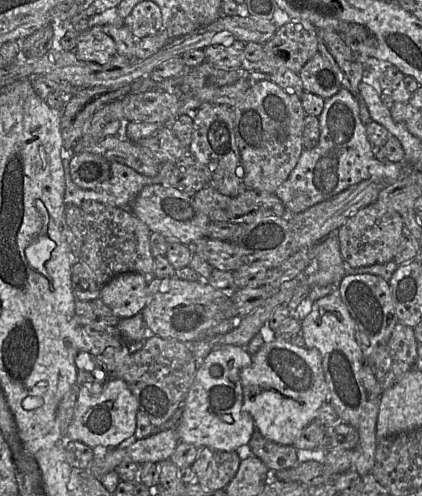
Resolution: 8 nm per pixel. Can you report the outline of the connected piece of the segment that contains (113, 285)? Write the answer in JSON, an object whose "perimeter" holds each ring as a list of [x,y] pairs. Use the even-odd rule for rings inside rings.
{"perimeter":[[[139,273],[113,277],[101,286],[100,299],[119,319],[140,314],[148,299],[149,278]]]}

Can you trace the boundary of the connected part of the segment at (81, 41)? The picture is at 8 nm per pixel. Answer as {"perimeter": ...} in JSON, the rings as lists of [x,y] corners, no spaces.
{"perimeter":[[[94,24],[78,36],[74,53],[81,61],[104,65],[117,55],[117,48],[113,38],[105,32],[104,25]]]}

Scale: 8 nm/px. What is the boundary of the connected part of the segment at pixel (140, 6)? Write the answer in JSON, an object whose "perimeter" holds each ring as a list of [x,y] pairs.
{"perimeter":[[[152,1],[137,3],[126,21],[136,39],[152,36],[163,30],[161,8]]]}

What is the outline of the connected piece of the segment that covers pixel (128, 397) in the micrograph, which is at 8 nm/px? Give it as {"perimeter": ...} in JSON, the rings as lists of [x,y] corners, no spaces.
{"perimeter":[[[112,378],[104,386],[100,383],[84,383],[79,390],[67,439],[80,441],[92,449],[96,446],[116,448],[134,435],[137,412],[138,402],[123,380]]]}

